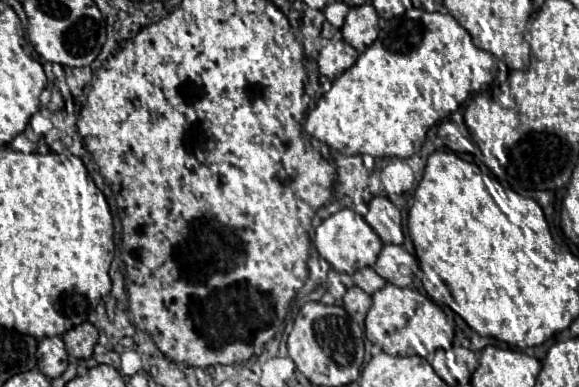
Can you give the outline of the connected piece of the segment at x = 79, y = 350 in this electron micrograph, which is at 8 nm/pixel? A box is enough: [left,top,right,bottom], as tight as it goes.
[62,322,98,358]

